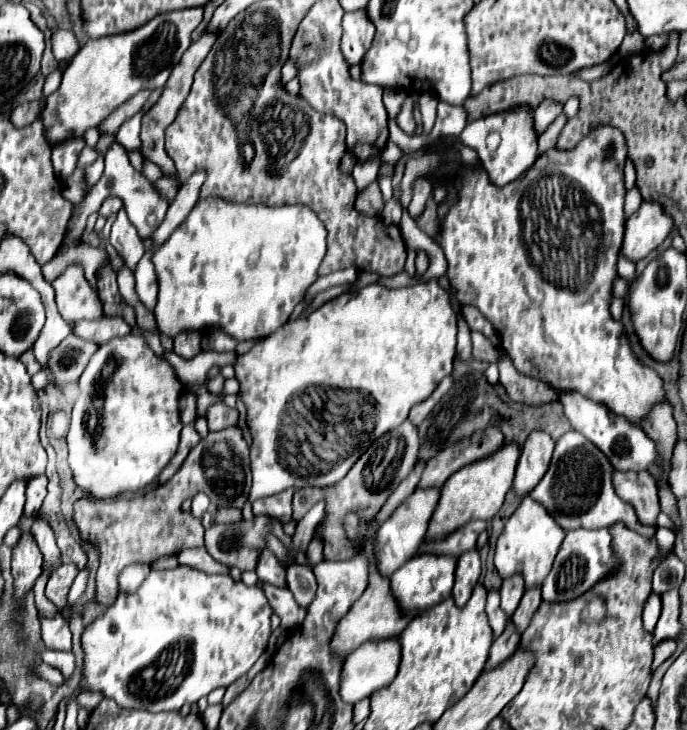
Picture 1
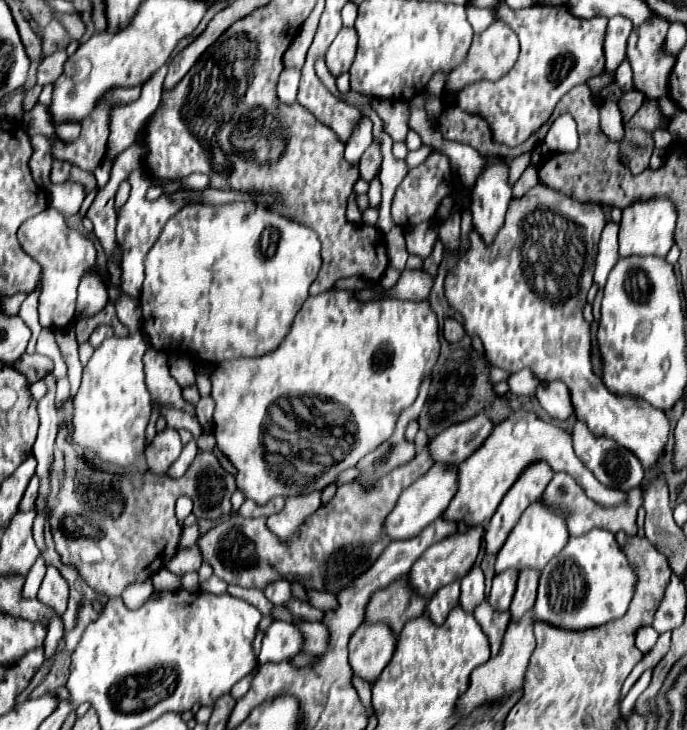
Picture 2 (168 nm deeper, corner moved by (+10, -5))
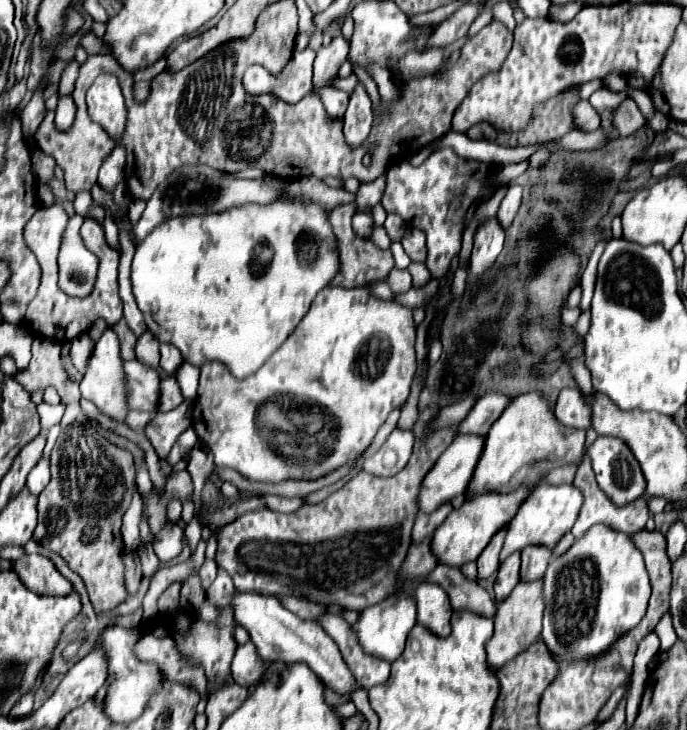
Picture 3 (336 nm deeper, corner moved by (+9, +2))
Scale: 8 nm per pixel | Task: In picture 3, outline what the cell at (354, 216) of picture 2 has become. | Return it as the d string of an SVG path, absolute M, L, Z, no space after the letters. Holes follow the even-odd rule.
M355 213L353 217L353 231L363 237L363 239L371 239L373 233L373 219L371 217L363 217L361 213Z

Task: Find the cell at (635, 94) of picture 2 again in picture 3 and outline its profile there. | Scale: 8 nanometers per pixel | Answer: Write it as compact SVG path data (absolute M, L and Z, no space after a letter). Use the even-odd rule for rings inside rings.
M625 99L623 105L615 111L615 131L621 137L633 135L637 129L645 125L645 117L641 115L639 107L635 105L633 99Z

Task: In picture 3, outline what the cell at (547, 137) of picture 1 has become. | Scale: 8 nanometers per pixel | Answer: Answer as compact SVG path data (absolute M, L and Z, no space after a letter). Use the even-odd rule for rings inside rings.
M513 187L507 191L507 195L501 201L501 207L497 211L497 221L503 229L507 229L513 221L513 217L517 215L517 209L521 205L521 187Z

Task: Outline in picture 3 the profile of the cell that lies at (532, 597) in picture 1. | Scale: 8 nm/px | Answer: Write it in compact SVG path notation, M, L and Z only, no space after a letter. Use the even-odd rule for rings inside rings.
M541 545L525 547L525 551L521 551L521 579L523 581L541 579L547 569L549 557L551 557L549 547L541 547Z

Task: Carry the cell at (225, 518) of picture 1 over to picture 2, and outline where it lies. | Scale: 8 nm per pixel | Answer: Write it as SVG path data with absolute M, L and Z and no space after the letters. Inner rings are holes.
M196 522L196 524L188 526L188 528L184 528L182 540L180 540L180 548L184 548L184 546L194 546L194 544L198 542L198 538L200 538L200 526L198 526L198 522Z

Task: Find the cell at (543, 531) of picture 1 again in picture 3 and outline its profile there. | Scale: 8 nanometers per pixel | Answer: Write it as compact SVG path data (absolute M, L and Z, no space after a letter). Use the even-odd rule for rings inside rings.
M541 483L521 505L513 523L509 523L505 543L501 549L501 561L505 561L513 551L523 551L527 545L547 545L549 549L553 549L561 539L561 535L565 535L565 531L573 527L581 505L583 505L583 493L573 483L569 485Z

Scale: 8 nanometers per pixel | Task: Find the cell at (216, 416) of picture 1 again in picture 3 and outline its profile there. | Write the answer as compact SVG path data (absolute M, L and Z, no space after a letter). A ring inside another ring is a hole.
M125 361L125 393L129 409L157 413L159 401L159 375L141 361Z

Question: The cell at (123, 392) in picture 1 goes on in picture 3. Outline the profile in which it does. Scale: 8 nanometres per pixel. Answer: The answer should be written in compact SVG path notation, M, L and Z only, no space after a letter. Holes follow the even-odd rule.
M107 329L95 345L89 369L81 381L81 397L93 401L101 413L115 417L119 421L123 421L127 415L125 385L123 385L123 359L119 355L119 343L117 343L117 335L113 333L113 329Z

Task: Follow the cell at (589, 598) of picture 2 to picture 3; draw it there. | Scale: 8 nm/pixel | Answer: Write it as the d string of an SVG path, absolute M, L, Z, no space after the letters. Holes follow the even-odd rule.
M591 527L581 539L573 543L573 547L565 555L551 557L543 581L545 617L541 637L549 653L557 661L597 659L603 653L607 653L621 635L639 625L647 611L647 601L651 597L649 575L641 551L633 545L633 541L627 535L609 531L607 527Z

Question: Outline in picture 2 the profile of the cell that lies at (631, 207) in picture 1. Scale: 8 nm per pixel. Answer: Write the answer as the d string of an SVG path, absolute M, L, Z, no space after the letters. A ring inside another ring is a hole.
M610 220L604 228L604 234L598 244L598 256L596 256L596 272L594 272L594 282L598 286L604 286L608 280L608 274L618 262L618 228L620 224Z

